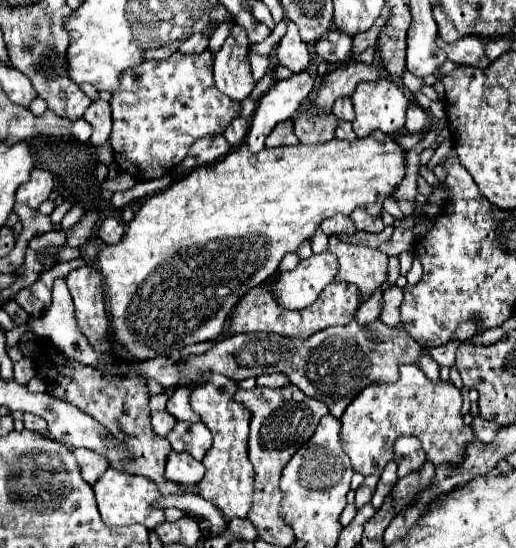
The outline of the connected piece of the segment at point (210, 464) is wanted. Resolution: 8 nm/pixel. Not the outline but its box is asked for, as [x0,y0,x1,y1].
[192,375,254,523]

